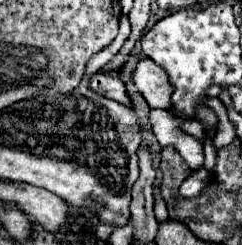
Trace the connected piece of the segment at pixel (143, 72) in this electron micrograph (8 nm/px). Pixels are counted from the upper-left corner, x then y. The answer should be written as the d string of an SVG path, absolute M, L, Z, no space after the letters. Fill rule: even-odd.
M144 58L138 62L134 70L134 84L138 92L146 98L150 108L162 108L170 110L172 108L172 84L168 82L168 74L156 66L150 58Z

